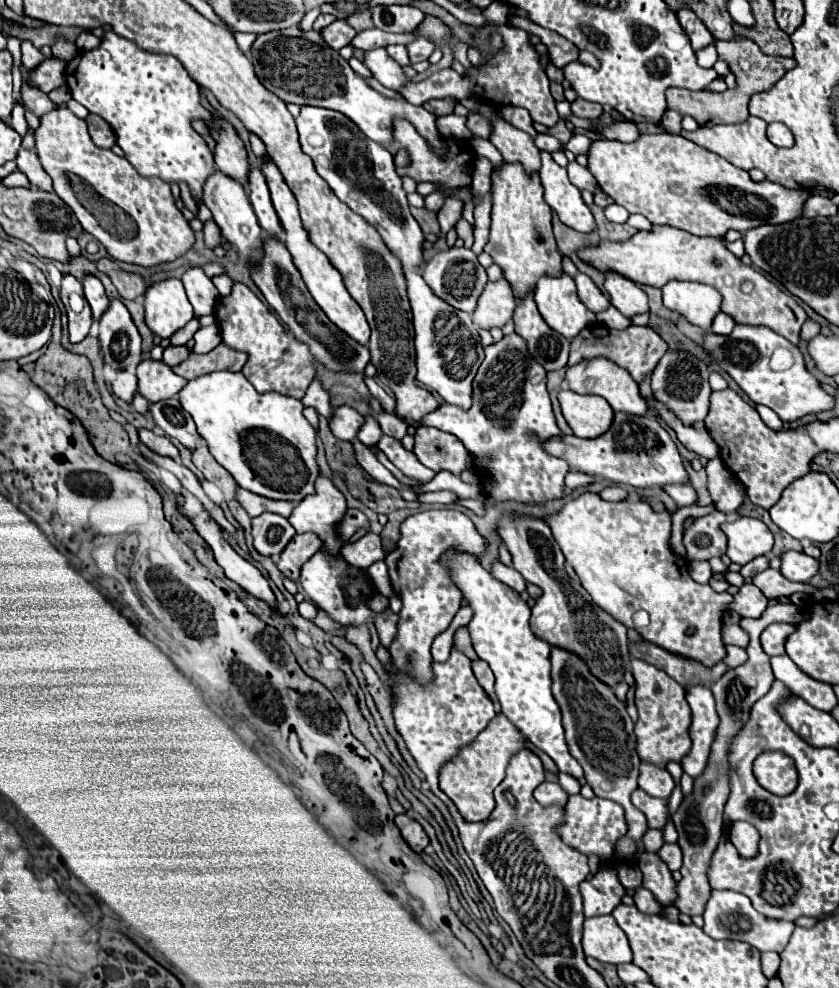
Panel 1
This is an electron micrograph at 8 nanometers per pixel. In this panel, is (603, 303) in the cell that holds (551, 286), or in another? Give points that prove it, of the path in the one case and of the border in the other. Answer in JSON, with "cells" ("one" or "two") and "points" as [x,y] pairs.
{"cells":"two","points":[[564,274],[569,274],[575,280],[579,299],[589,311],[596,314]]}

